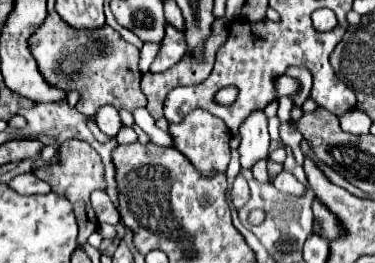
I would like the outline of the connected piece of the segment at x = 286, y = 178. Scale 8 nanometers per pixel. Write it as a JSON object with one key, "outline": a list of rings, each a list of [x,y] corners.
{"outline":[[[282,171],[280,175],[274,177],[274,187],[280,189],[282,193],[294,193],[294,195],[296,195],[296,193],[300,195],[300,193],[304,191],[304,185],[298,183],[296,177],[294,177],[292,173],[288,173],[288,171]]]}

